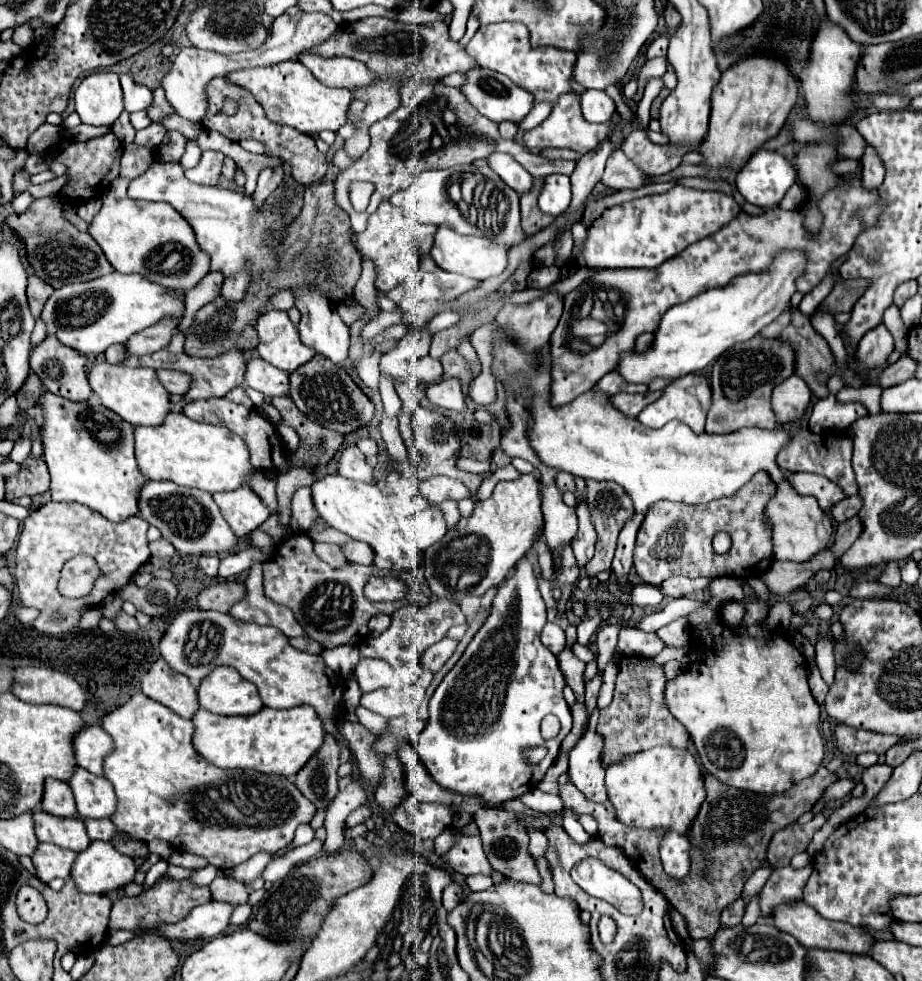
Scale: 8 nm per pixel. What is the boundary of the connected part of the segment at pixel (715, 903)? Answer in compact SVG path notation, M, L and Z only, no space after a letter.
M820 767L814 777L808 777L796 783L792 789L780 795L758 795L750 791L740 791L720 783L712 775L704 775L706 785L706 801L700 807L700 813L692 825L690 839L692 839L692 869L684 879L674 879L666 875L660 863L660 841L662 835L656 831L644 831L636 827L624 827L616 821L612 803L592 803L588 801L572 783L558 785L560 799L566 809L574 811L576 815L588 813L598 821L600 839L608 847L620 847L624 855L632 861L634 867L644 875L644 879L658 889L666 901L686 919L688 933L692 939L712 937L720 927L720 913L730 907L742 893L746 879L766 861L766 849L776 831L784 825L794 823L802 813L810 811L816 801L822 799L824 791L838 781L836 773L830 773L826 767Z

